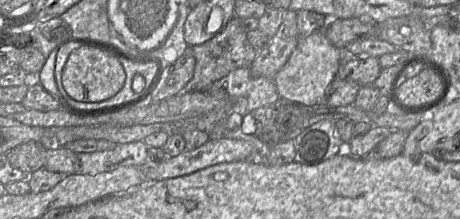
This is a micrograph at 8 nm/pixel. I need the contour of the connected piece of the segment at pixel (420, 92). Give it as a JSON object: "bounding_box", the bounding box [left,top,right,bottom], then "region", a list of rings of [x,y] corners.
{"bounding_box":[396,69,442,106],"region":[[[429,69],[407,78],[396,89],[396,99],[406,106],[420,106],[435,101],[442,92],[437,74]]]}

